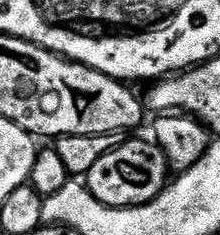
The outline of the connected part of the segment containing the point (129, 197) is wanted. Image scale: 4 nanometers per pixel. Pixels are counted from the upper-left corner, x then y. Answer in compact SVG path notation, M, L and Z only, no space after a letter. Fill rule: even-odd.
M122 140L110 153L103 155L87 175L87 187L99 203L112 209L130 209L153 201L171 180L169 160L152 140Z

